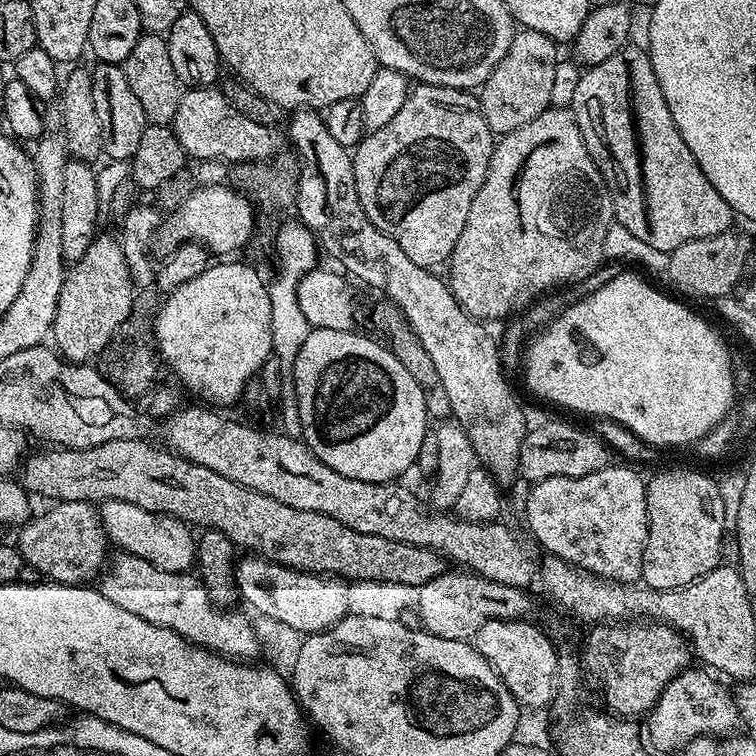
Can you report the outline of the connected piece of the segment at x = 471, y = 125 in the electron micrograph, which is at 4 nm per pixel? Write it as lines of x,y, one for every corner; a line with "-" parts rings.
420,84
417,89
409,95
398,114
382,126
382,130
367,133
356,145
352,169
358,202
362,202
366,218
370,218
382,234
394,238
394,242
398,242
410,257
410,262
435,269
436,264
443,260
445,263
451,257
458,234
462,234
462,226
466,226
470,206
488,173
494,134
480,113
475,95
458,88
435,88
433,84

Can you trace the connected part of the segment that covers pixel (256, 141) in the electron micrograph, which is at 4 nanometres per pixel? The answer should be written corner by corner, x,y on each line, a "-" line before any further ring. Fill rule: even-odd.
188,88
181,95
170,127
185,153
196,160
228,160
229,165
267,161
272,148
267,130
242,109
235,108
218,89

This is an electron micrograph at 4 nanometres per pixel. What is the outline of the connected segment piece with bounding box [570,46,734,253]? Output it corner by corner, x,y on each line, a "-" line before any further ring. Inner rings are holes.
632,46
630,62
628,47
618,50
614,58
606,58
606,62
598,62
587,69
588,72
576,84
572,92
570,111
578,130
582,134
582,142
596,163
605,185
612,184
614,191
621,195
612,204
612,212
616,215
615,223
622,227
628,225
628,126
632,132
634,156
638,166
638,194
642,202
642,216
646,224
646,236
639,243
662,252
673,252
686,242
694,242
700,238
710,238
733,227
734,213
731,206
710,186
710,178
702,174
694,154
682,142
682,134
678,134
678,126
674,126
674,114
670,114
670,106
666,106
666,98
662,88
658,86
658,78
654,74
654,66
650,62
647,51
640,46
-
628,64
632,64
632,80
636,92
636,110
640,120
642,138
638,138
638,130
634,124
634,116
628,114

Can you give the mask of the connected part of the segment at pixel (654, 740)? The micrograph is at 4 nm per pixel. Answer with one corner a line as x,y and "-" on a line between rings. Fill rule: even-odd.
689,666
683,672
679,672
660,691
660,697
656,699
646,716
648,719
646,740
653,749
656,747
660,752
679,753
694,738
717,734
716,732
724,734
728,732
727,728
738,724
738,713
733,693
727,692
711,675
715,676
703,667

